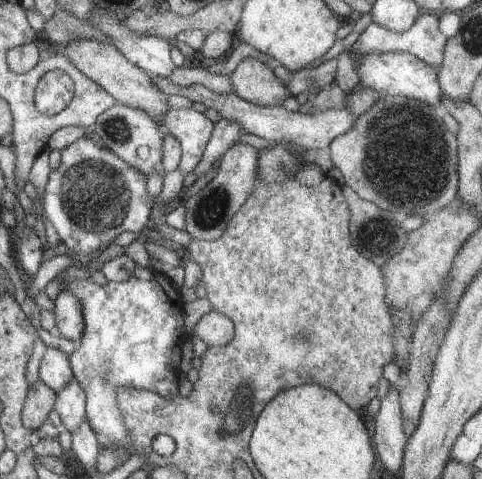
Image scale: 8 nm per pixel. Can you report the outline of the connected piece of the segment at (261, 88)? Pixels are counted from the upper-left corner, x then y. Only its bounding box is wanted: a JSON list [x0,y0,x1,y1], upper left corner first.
[229,57,292,107]

